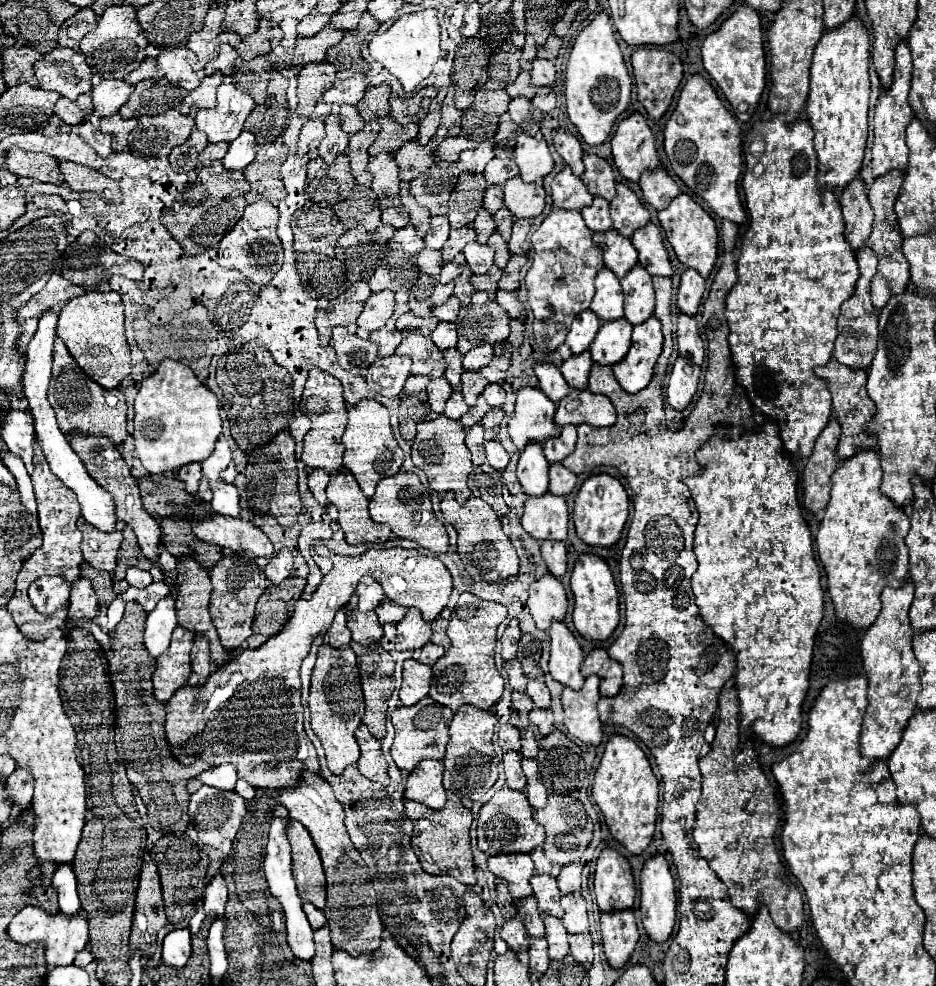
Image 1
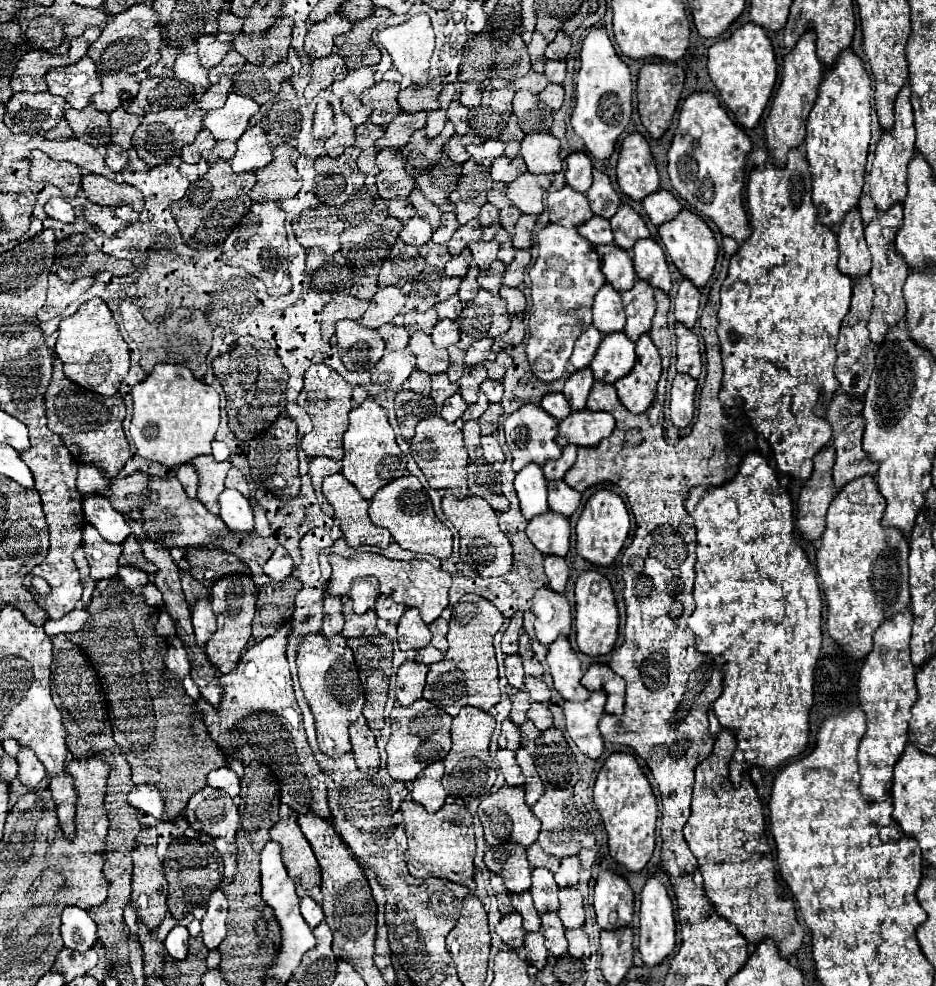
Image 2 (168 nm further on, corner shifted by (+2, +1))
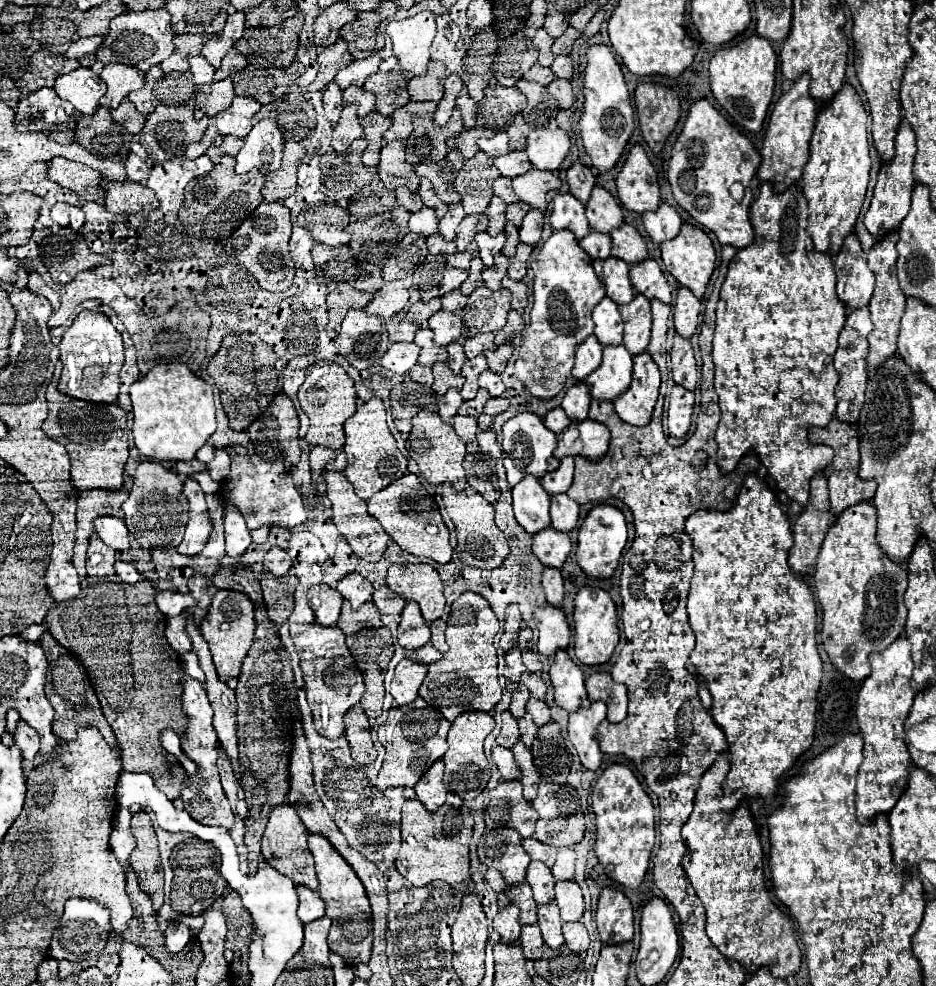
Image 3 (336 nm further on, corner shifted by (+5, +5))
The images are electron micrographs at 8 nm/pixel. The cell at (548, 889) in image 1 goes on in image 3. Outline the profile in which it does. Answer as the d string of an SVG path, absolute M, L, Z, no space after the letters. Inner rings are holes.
M531 861L527 867L527 883L533 889L533 899L537 903L551 903L553 901L553 885L555 877L551 869L543 861Z

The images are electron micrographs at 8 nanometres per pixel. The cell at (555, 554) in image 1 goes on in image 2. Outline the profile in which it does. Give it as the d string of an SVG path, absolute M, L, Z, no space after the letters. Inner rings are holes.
M548 555L544 559L544 569L550 581L550 589L562 593L568 581L568 565L564 559L558 559L558 555Z

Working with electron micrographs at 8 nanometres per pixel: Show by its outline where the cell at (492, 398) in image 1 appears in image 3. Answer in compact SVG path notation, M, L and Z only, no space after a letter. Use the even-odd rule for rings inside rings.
M483 371L483 375L479 375L479 387L485 387L491 393L491 397L501 397L501 393L505 391L501 377L493 371Z

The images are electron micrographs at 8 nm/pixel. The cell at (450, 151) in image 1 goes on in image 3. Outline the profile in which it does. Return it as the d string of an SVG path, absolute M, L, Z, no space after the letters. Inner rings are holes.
M475 126L471 129L463 131L455 140L457 149L461 152L465 159L470 159L479 152L477 141L480 138L491 138L494 136L493 131L485 127Z

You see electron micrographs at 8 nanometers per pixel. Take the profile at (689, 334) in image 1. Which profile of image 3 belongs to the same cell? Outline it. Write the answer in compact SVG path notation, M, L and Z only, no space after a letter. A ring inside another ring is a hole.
M675 335L673 349L671 349L671 373L673 381L681 387L687 387L689 391L697 385L697 363L693 355L693 347L689 339L683 339Z

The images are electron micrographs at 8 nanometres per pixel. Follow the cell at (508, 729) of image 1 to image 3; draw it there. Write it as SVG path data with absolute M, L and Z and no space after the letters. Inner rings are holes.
M505 711L505 713L501 715L501 733L497 735L497 743L511 749L517 741L519 741L517 719L511 715L511 711Z

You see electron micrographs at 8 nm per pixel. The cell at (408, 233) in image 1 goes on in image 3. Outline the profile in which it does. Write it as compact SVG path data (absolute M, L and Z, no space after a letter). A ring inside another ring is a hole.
M423 207L421 211L411 214L409 231L419 233L419 235L425 235L425 237L437 233L437 231L439 231L439 219L437 219L437 215L435 215L435 209Z

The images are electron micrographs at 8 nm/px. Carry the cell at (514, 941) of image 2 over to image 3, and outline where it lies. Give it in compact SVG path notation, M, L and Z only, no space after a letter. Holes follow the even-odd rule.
M507 905L505 909L501 909L495 919L493 919L493 929L501 935L503 943L513 943L519 939L521 933L521 923L519 923L519 907L515 905Z

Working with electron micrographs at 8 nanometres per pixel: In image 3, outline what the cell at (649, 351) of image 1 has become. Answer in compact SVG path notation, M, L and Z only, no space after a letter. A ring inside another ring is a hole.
M649 353L633 357L633 383L613 401L617 415L629 425L647 425L659 395L659 369Z

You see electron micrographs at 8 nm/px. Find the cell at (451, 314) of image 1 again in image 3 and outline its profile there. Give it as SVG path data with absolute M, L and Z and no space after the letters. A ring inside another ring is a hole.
M455 289L455 291L447 293L447 295L443 295L441 297L441 303L443 303L443 311L459 313L467 305L467 297L459 289Z

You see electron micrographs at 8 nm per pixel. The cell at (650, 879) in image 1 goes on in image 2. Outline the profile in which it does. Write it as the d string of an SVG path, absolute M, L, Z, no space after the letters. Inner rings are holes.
M656 875L648 877L640 901L640 955L646 965L658 965L676 945L672 901Z

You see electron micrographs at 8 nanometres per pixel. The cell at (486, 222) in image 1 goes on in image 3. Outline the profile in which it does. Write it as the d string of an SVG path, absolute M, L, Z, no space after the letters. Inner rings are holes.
M493 197L491 199L491 203L489 203L489 207L487 207L487 211L485 211L485 215L489 217L489 227L487 227L487 233L489 235L499 235L499 233L503 233L503 229L505 229L505 201L503 199L499 199L499 197Z

